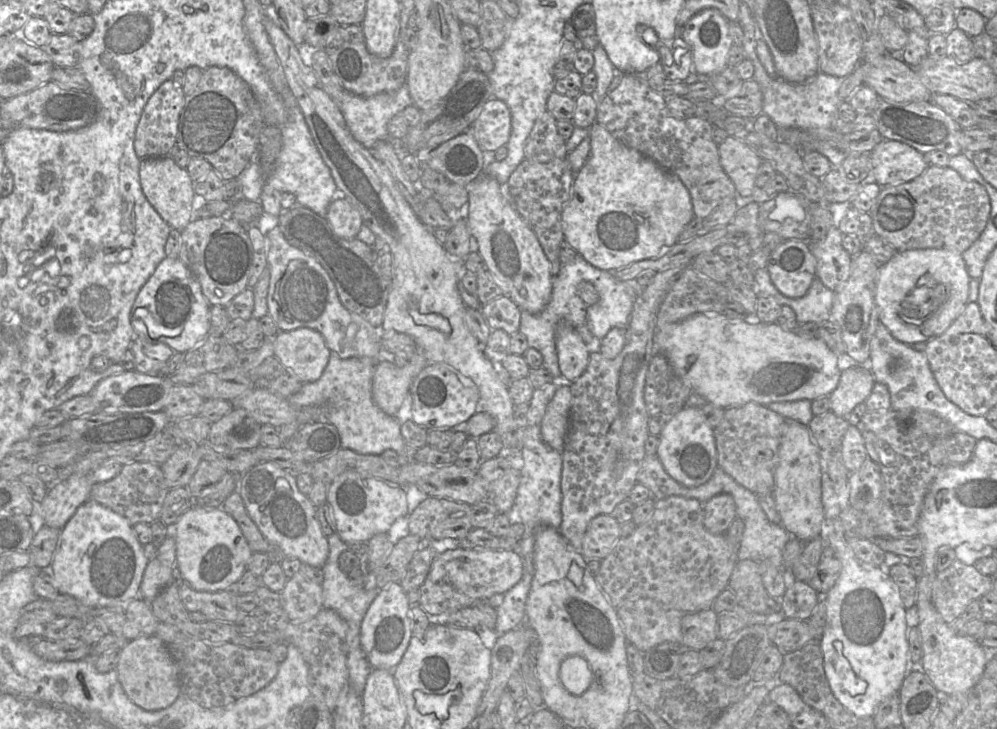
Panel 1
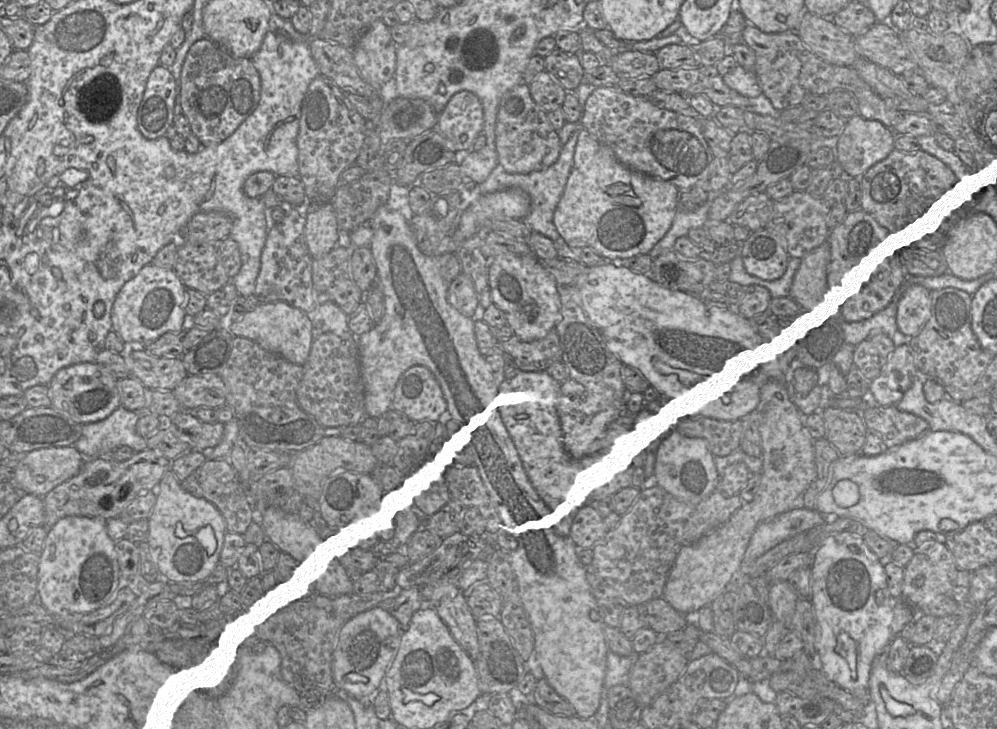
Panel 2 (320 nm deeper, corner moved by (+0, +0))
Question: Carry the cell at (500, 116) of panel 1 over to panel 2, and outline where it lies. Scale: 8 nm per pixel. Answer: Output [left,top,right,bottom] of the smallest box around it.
[435,90,483,152]

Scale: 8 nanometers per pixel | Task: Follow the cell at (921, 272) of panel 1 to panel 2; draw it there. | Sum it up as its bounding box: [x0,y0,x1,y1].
[896,285,931,336]

